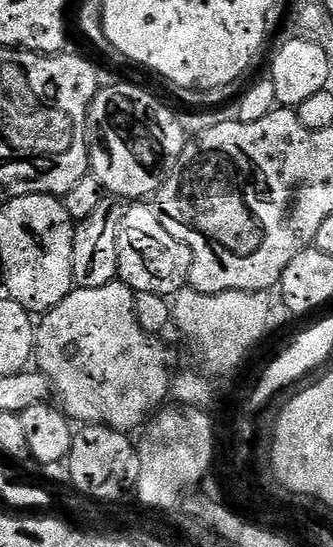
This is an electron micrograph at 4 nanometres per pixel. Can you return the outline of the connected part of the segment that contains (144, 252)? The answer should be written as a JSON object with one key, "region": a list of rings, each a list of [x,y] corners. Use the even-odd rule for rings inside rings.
{"region":[[[134,201],[127,206],[118,234],[118,273],[121,282],[135,293],[172,297],[187,286],[191,265],[192,253],[188,245],[176,241],[176,237],[168,233],[162,216],[149,202]]]}

